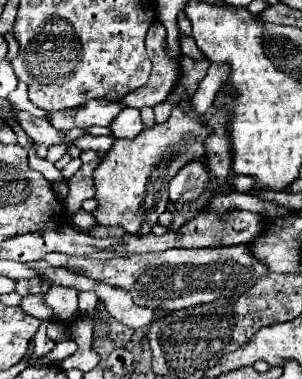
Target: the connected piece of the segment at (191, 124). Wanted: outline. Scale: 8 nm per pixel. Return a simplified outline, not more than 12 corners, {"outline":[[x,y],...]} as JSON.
{"outline":[[190,96],[94,170],[102,226],[148,234],[212,134]]}

